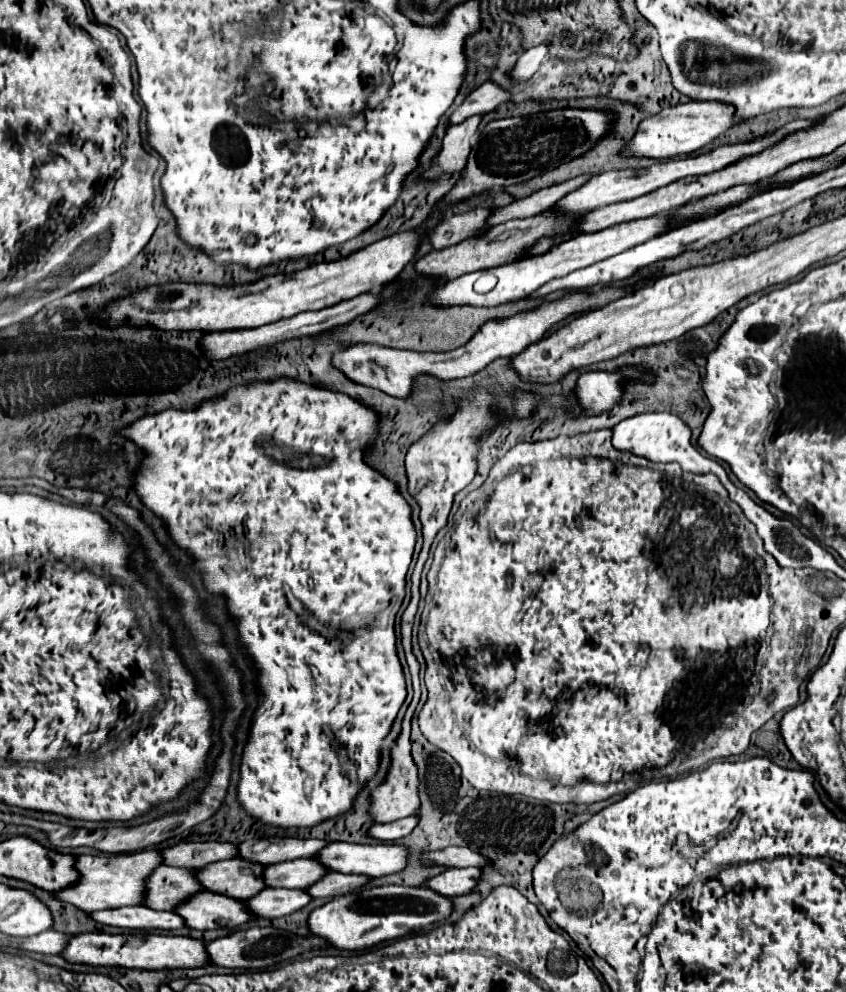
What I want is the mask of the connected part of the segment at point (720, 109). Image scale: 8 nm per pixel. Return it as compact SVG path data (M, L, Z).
M689 100L685 104L665 108L659 114L645 118L639 124L635 138L623 150L623 154L625 156L647 156L647 158L657 158L657 160L667 160L673 156L687 156L687 154L697 152L705 144L713 142L715 138L725 134L729 128L741 122L743 120L735 114L735 108L731 104L721 104L715 100Z

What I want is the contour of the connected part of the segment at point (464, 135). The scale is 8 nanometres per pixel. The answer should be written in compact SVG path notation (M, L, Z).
M471 116L469 120L463 120L461 124L455 124L447 130L443 138L443 148L435 158L435 164L425 172L425 178L435 180L441 174L461 172L465 168L467 156L472 149L479 146L481 132L478 126L483 116Z

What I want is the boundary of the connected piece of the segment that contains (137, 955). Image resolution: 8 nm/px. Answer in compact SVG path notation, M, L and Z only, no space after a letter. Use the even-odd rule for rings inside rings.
M77 934L63 952L63 958L73 964L89 966L123 966L141 970L173 970L173 968L203 968L209 964L205 942L189 936L165 934Z

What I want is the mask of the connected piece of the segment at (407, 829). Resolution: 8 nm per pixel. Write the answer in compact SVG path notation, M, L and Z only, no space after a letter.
M413 814L409 818L401 818L401 820L389 822L389 824L373 824L369 830L369 836L383 840L383 842L393 842L403 836L409 836L417 824L419 824L419 816Z

